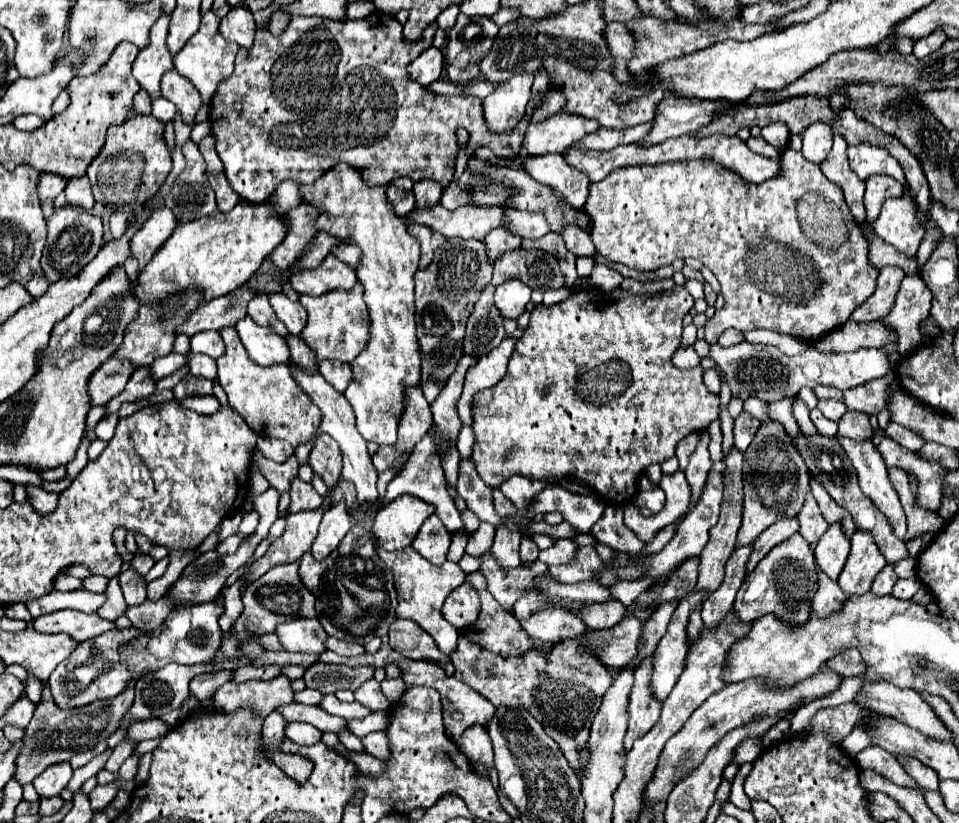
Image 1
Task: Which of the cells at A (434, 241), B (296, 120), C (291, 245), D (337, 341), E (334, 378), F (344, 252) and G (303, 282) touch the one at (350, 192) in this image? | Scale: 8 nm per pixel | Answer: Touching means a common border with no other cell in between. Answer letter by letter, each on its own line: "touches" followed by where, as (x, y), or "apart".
A: touches (417, 239)
B: touches (351, 165)
C: touches (316, 217)
D: touches (368, 322)
E: touches (351, 376)
F: touches (358, 250)
G: touches (356, 274)

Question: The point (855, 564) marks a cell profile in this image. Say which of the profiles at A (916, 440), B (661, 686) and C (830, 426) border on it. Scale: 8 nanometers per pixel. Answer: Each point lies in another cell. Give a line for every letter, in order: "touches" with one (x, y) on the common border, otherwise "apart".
A: apart
B: apart
C: apart

